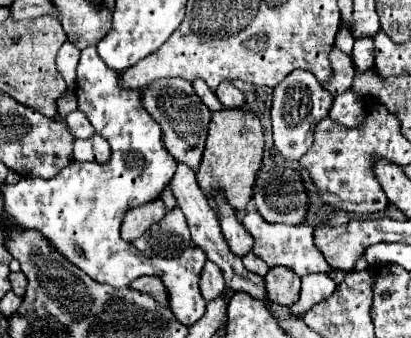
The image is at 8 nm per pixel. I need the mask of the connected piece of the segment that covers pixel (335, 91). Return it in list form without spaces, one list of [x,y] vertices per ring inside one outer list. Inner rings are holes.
[[[334,48],[330,52],[330,66],[332,66],[332,76],[330,80],[326,80],[322,86],[332,94],[332,96],[338,96],[342,92],[348,92],[352,90],[352,82],[356,78],[356,72],[354,72],[354,66],[352,66],[352,60],[350,56],[342,54],[338,48]]]

